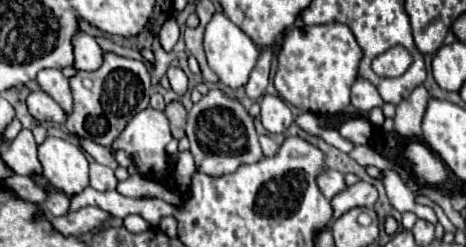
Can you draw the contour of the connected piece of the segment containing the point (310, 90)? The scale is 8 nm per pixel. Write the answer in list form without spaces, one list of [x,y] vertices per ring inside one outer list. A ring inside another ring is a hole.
[[[322,24],[300,26],[288,30],[282,42],[282,50],[276,56],[278,68],[274,74],[274,86],[278,94],[292,106],[314,114],[338,114],[350,104],[350,88],[358,78],[358,64],[362,60],[362,48],[358,46],[352,30],[346,24]]]

